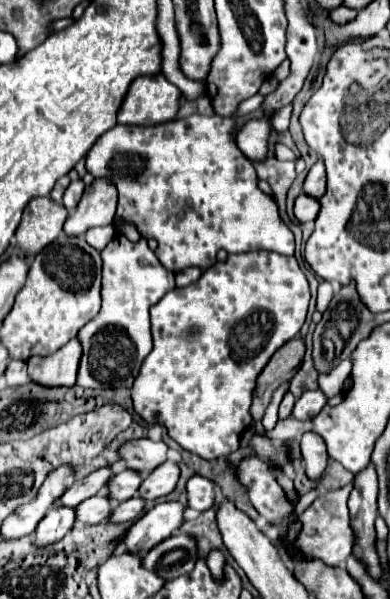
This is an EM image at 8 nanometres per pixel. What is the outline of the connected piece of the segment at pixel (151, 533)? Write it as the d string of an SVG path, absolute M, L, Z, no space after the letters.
M163 502L153 506L119 538L117 546L125 546L127 552L149 552L181 526L183 510L185 506L181 502Z

